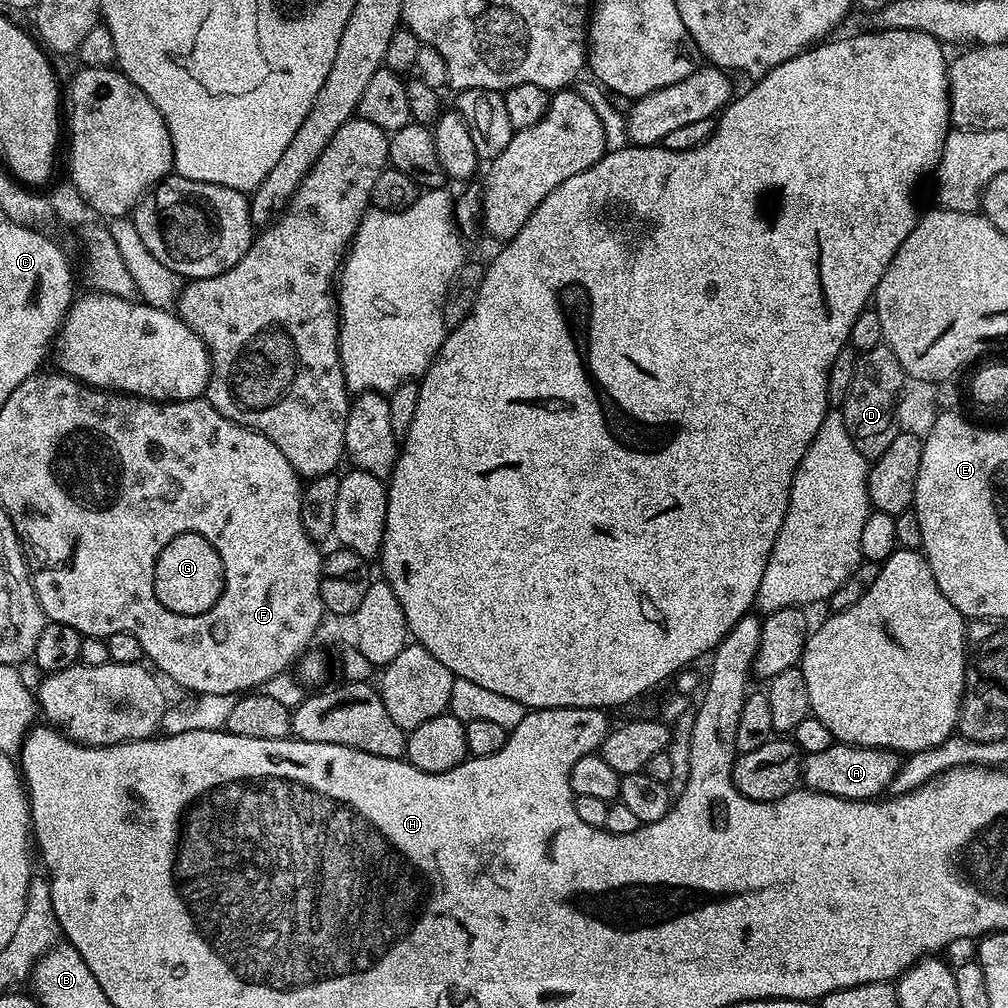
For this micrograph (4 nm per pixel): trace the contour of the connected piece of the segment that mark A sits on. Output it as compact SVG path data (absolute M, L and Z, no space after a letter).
M833 742L830 750L803 757L802 784L809 792L830 794L843 800L871 800L889 789L901 761L901 757L888 748L859 748Z

